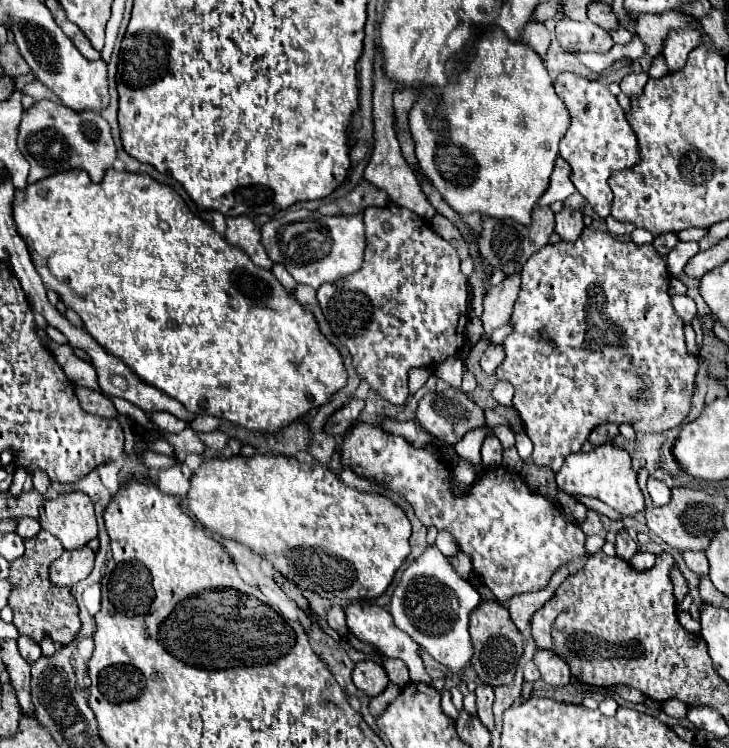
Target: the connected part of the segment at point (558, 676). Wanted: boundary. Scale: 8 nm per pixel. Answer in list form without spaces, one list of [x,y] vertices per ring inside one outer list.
[[[537,650],[533,658],[535,666],[541,672],[541,680],[547,682],[549,686],[565,686],[571,680],[571,670],[565,664],[563,658],[555,656],[549,650]]]

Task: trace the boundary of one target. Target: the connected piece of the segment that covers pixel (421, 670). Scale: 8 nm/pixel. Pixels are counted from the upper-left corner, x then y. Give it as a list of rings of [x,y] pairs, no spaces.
[[[351,604],[347,610],[347,624],[349,624],[349,630],[363,642],[369,642],[373,644],[379,652],[383,652],[385,656],[391,656],[391,658],[399,658],[407,664],[409,672],[411,672],[411,682],[425,682],[425,684],[431,684],[431,678],[429,674],[425,672],[425,666],[423,666],[423,660],[421,660],[421,646],[411,638],[407,636],[407,632],[399,630],[395,624],[393,624],[393,618],[383,618],[383,616],[389,616],[389,612],[381,606],[359,606],[359,604]]]

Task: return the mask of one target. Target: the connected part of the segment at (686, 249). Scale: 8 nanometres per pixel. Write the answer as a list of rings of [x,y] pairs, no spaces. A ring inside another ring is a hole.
[[[679,242],[669,254],[667,254],[667,268],[673,278],[681,278],[685,264],[699,252],[697,242]]]

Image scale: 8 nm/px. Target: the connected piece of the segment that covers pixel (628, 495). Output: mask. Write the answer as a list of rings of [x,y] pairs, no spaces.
[[[603,444],[591,452],[577,452],[565,460],[557,472],[557,486],[567,494],[593,496],[611,506],[621,516],[635,516],[645,508],[643,492],[637,486],[637,474],[631,468],[631,456],[613,444]]]

